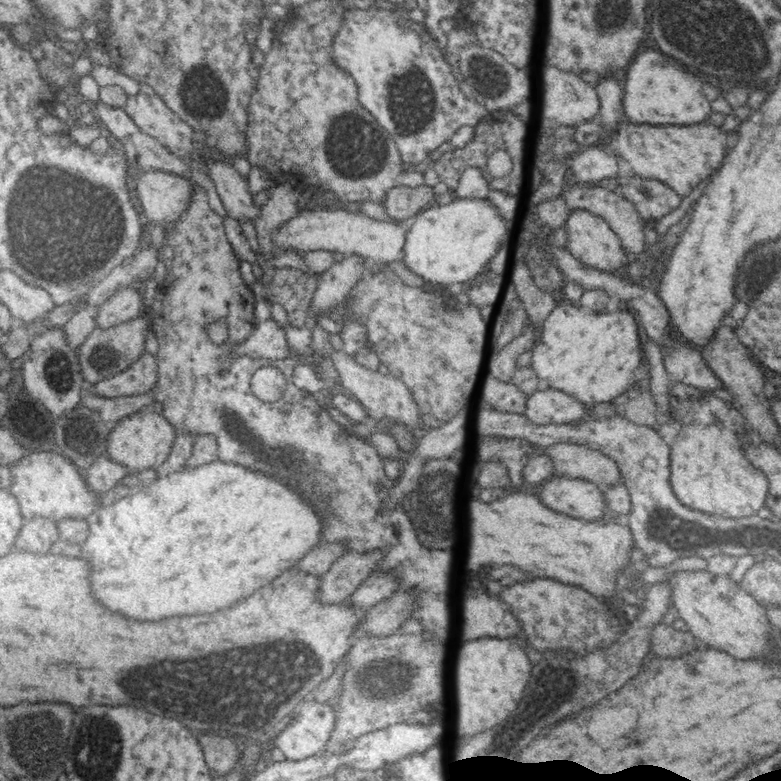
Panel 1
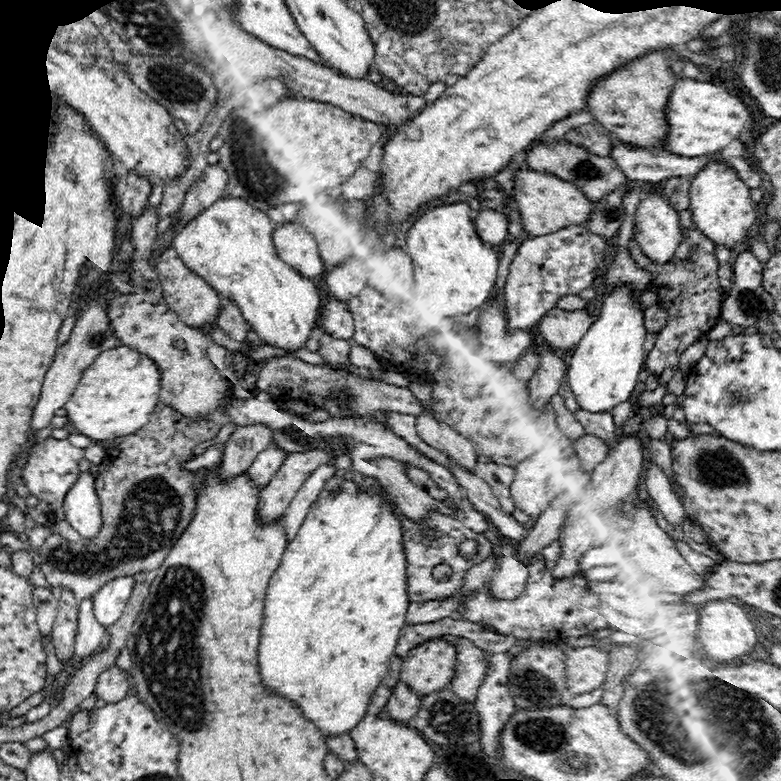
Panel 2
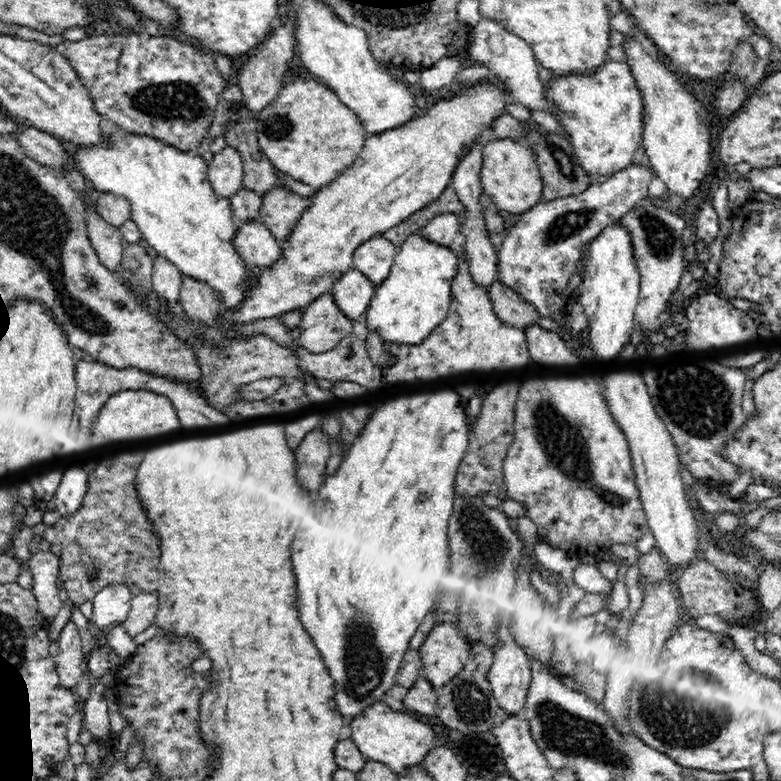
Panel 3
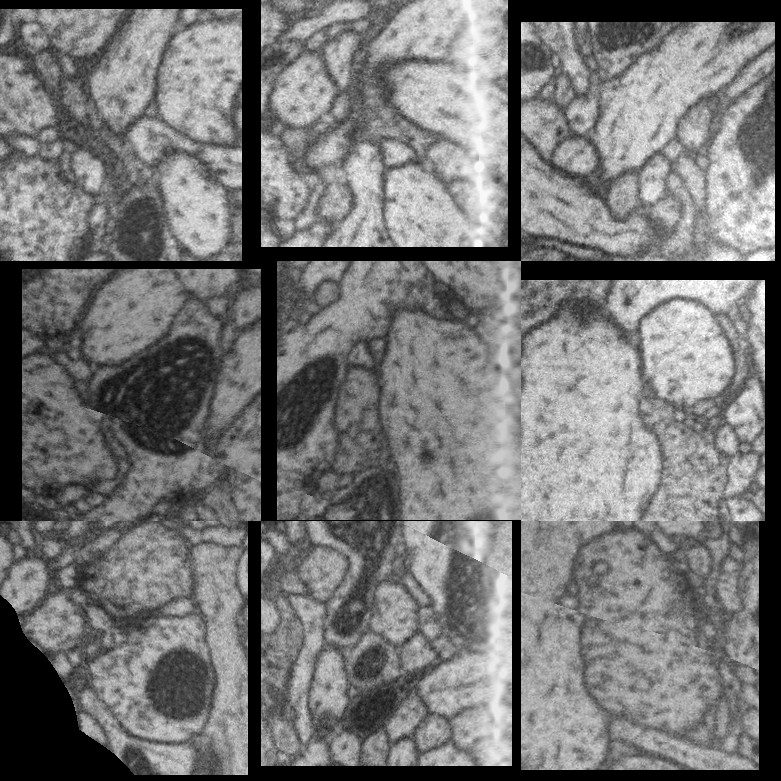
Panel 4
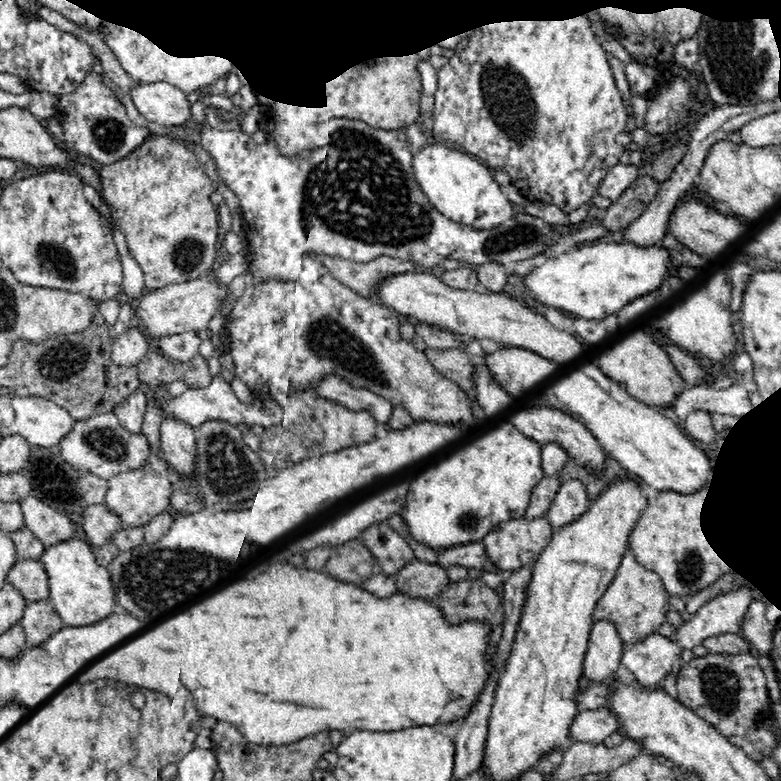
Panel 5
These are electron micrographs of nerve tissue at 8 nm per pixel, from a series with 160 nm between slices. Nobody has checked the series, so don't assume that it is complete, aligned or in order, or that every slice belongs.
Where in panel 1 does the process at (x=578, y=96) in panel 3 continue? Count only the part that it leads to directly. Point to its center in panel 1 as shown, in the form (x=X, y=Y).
(x=657, y=93)

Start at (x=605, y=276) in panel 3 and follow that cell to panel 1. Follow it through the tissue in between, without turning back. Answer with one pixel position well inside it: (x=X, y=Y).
(x=448, y=244)

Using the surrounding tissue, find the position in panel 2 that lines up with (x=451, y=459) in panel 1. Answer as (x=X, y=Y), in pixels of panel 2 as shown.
(x=386, y=421)

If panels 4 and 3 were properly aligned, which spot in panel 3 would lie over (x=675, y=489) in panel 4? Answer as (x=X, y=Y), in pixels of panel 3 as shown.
(x=119, y=536)

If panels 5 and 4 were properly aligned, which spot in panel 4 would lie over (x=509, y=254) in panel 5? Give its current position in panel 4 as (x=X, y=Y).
(x=161, y=254)

